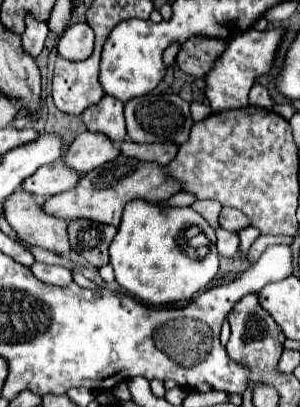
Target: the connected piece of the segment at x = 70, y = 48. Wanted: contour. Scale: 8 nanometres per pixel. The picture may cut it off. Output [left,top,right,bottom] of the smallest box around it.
[58,23,94,61]

